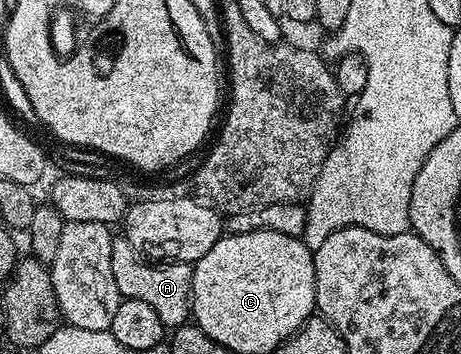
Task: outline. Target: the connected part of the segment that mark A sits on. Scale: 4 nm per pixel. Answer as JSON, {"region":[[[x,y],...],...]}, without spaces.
{"region":[[[116,237],[113,238],[110,249],[110,266],[114,268],[114,282],[118,285],[121,296],[153,307],[154,313],[162,317],[165,328],[175,329],[189,322],[192,314],[193,264],[141,261],[128,239]]]}

